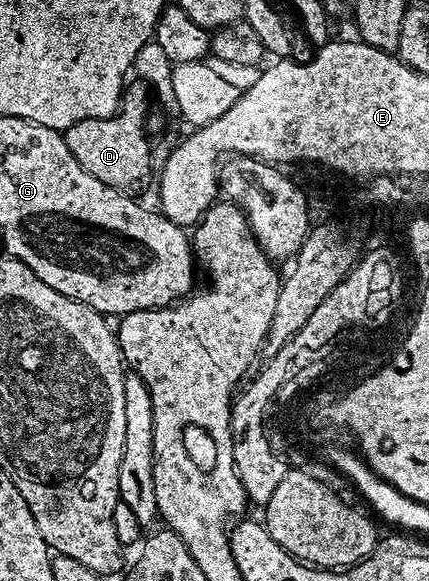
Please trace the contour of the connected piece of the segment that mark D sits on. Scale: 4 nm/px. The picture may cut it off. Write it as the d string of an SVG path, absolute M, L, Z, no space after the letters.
M134 77L127 82L123 93L122 101L117 111L107 119L85 119L76 121L65 131L64 138L72 157L96 181L104 181L117 191L127 193L138 193L146 187L146 182L152 179L150 167L150 144L151 140L146 139L146 114L150 111L152 103L152 91L146 80Z

